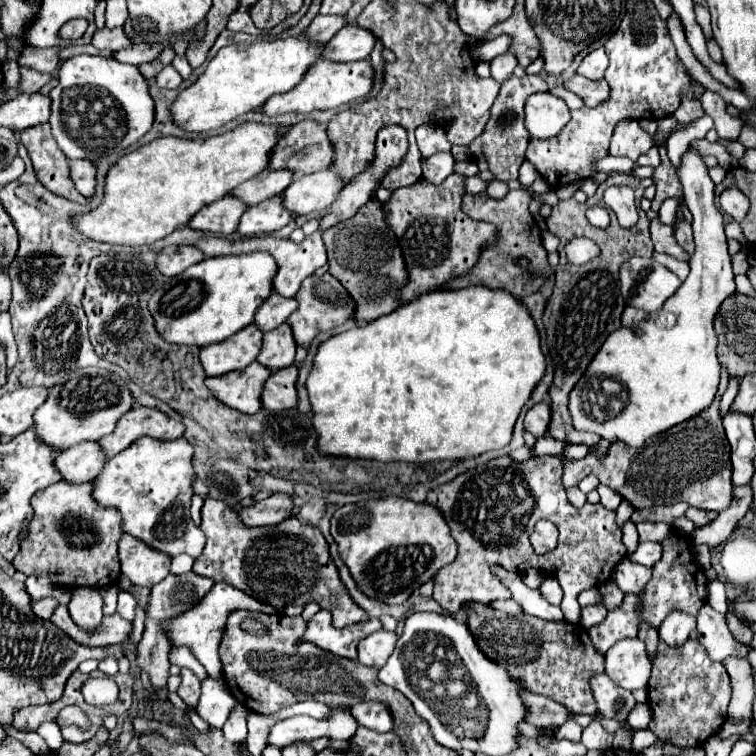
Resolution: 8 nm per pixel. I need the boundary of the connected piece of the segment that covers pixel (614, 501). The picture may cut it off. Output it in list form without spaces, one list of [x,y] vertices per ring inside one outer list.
[[[599,485],[599,495],[601,495],[601,503],[605,505],[605,507],[609,507],[609,509],[617,509],[619,507],[619,503],[621,503],[621,497],[615,493],[615,491],[611,491],[609,487],[605,487],[605,485]]]

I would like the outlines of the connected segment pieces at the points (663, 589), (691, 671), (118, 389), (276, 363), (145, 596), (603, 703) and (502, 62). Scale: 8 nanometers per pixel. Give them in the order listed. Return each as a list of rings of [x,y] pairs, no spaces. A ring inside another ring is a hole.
[[[675,533],[671,539],[663,541],[663,549],[665,549],[665,553],[663,553],[661,561],[657,561],[653,565],[653,577],[645,585],[643,593],[625,595],[625,599],[619,607],[607,611],[607,617],[601,623],[589,627],[589,637],[601,655],[619,639],[637,637],[639,619],[651,623],[653,627],[659,627],[671,611],[685,611],[687,615],[695,617],[697,611],[701,609],[701,605],[705,605],[705,601],[707,601],[707,579],[705,579],[703,569],[693,561],[693,555],[689,549],[689,539],[679,537]]]
[[[689,639],[675,649],[659,641],[657,659],[649,679],[649,701],[653,709],[649,729],[661,741],[677,747],[695,747],[715,735],[727,719],[727,705],[731,701],[727,669],[723,663],[711,661],[699,641]]]
[[[85,367],[69,373],[67,381],[49,389],[47,401],[35,411],[37,439],[55,451],[65,451],[83,441],[99,441],[115,429],[117,419],[133,407],[133,397],[117,373],[101,367]]]
[[[281,323],[281,327],[265,333],[257,361],[271,371],[279,371],[295,363],[295,349],[297,343],[291,335],[291,327],[287,323]]]
[[[131,587],[131,589],[125,589],[125,591],[129,591],[133,597],[135,597],[135,601],[137,601],[137,605],[145,611],[145,607],[149,605],[149,589],[147,587]]]
[[[605,673],[595,675],[593,679],[589,679],[595,703],[597,703],[597,711],[607,717],[607,719],[615,719],[615,721],[625,721],[627,715],[633,711],[635,707],[635,699],[629,691],[617,687],[613,681],[609,681],[609,677]]]
[[[511,53],[497,55],[497,57],[491,61],[491,77],[493,77],[497,83],[503,83],[503,79],[509,79],[509,75],[513,73],[515,67],[517,67],[517,59],[515,59]]]

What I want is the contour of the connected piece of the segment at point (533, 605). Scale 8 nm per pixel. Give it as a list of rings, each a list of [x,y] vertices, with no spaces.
[[[495,569],[499,579],[511,589],[513,599],[523,607],[523,613],[541,617],[545,621],[559,621],[559,607],[553,607],[543,599],[543,595],[537,589],[529,589],[523,585],[521,577],[517,573],[505,571],[505,569]]]

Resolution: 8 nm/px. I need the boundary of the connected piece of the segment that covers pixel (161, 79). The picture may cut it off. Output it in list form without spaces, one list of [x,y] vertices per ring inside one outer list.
[[[167,65],[159,75],[157,75],[157,79],[155,79],[155,83],[159,85],[159,87],[165,87],[165,89],[177,89],[179,85],[181,85],[181,75],[179,75],[179,71],[173,67],[173,65]]]

